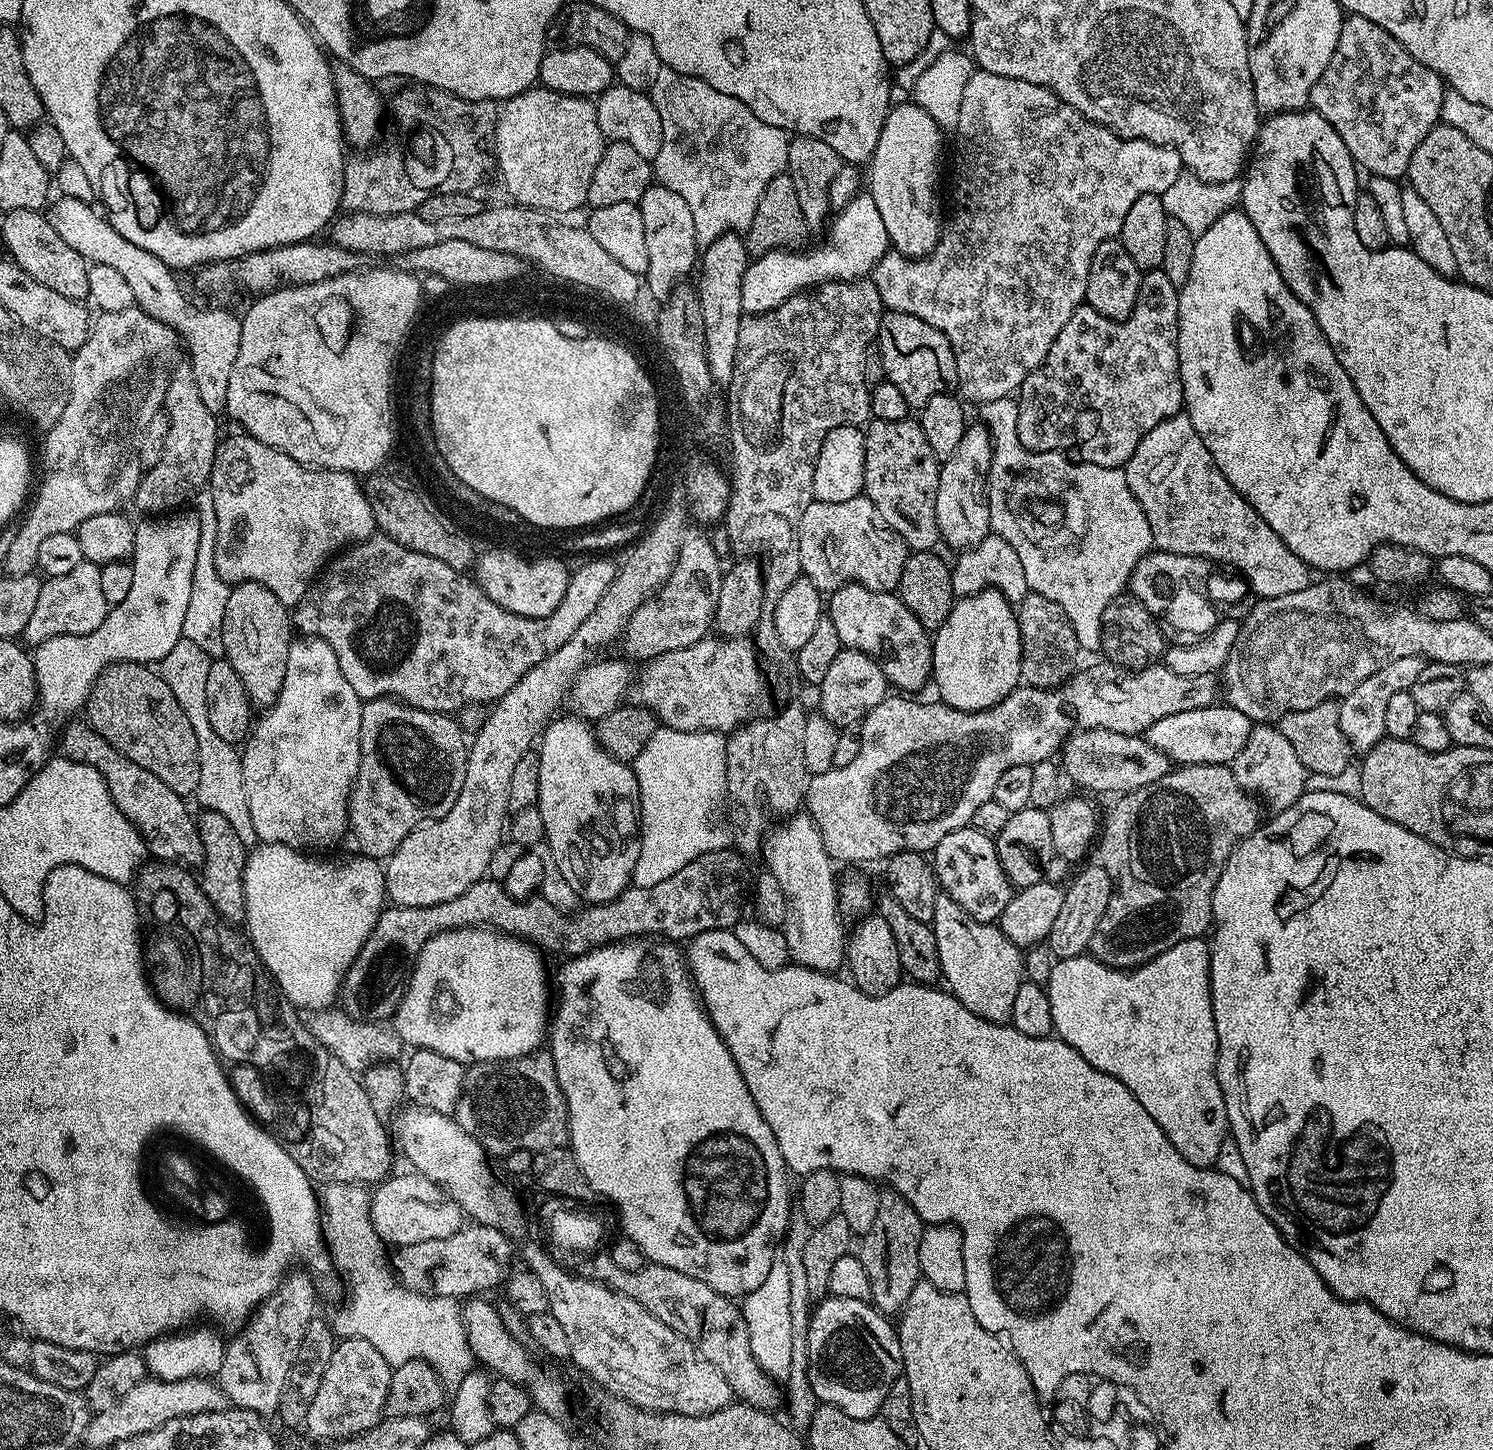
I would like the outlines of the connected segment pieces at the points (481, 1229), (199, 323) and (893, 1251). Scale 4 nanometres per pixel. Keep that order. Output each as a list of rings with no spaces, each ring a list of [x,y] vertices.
[[[475,1222],[465,1223],[450,1238],[433,1238],[431,1242],[414,1242],[397,1247],[396,1260],[404,1264],[400,1276],[421,1294],[472,1298],[483,1288],[492,1288],[509,1275],[513,1241],[497,1228]]]
[[[56,200],[47,209],[46,215],[54,230],[58,230],[58,238],[62,238],[70,250],[78,250],[78,254],[82,254],[89,264],[114,266],[114,270],[126,278],[134,294],[135,307],[150,314],[150,318],[158,318],[158,322],[170,326],[177,334],[188,332],[186,360],[188,356],[187,363],[194,374],[194,383],[198,385],[198,394],[206,410],[223,413],[228,406],[226,394],[230,394],[230,374],[234,374],[234,362],[238,362],[238,346],[242,342],[241,317],[224,308],[199,308],[180,289],[179,282],[172,277],[175,276],[173,269],[166,262],[126,242],[126,238],[122,238],[122,234],[118,234],[118,230],[114,230],[114,226],[99,211],[96,213],[94,208],[86,201],[62,204]]]
[[[891,1190],[881,1191],[874,1226],[870,1226],[870,1230],[859,1241],[860,1249],[858,1249],[866,1278],[870,1280],[870,1300],[877,1312],[899,1313],[906,1298],[910,1296],[910,1290],[921,1279],[918,1242],[925,1227],[920,1215],[901,1196]]]

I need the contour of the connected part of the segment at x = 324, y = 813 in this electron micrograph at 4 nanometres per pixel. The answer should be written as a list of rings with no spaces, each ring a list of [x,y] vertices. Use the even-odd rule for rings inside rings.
[[[315,638],[293,639],[288,647],[282,690],[274,703],[263,709],[264,717],[255,721],[242,748],[242,782],[257,841],[320,850],[316,848],[328,848],[349,835],[348,796],[360,765],[363,709],[360,696],[346,682],[346,674],[342,674],[342,666],[338,666],[338,658],[334,658],[334,650],[330,650],[328,643]]]

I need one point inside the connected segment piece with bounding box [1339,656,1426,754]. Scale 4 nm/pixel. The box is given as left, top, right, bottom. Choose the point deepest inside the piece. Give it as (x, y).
(1362, 712)

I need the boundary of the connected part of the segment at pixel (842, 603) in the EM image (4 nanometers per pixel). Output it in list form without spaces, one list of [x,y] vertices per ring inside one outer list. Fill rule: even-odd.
[[[843,584],[827,597],[826,616],[832,621],[841,645],[874,658],[893,689],[916,694],[924,683],[929,683],[932,636],[895,591],[875,592],[861,584]]]

